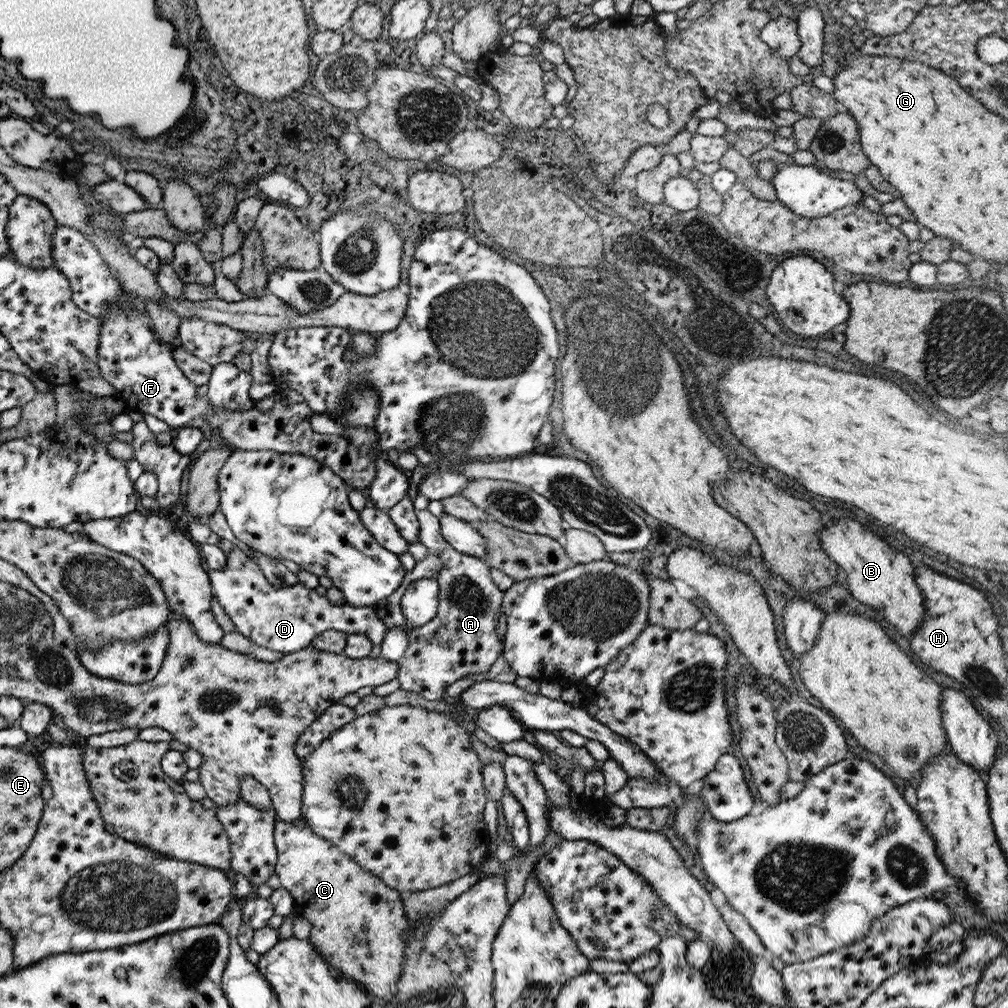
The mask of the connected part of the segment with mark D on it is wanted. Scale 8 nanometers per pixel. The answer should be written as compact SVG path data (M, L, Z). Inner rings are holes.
M235 546L226 554L226 560L223 570L208 571L212 595L233 622L234 632L245 636L253 645L287 655L309 648L309 643L317 635L327 630L337 630L346 635L363 634L372 645L380 646L386 630L371 605L349 606L343 603L333 606L325 597L298 583L285 588L274 588L264 578L258 564L251 562Z

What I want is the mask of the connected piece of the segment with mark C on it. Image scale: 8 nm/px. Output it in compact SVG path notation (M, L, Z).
M301 818L291 822L277 819L272 837L276 848L274 874L278 876L280 886L293 897L294 915L304 918L311 925L307 939L312 947L340 976L364 986L372 998L380 1002L394 1000L404 961L404 932L408 930L409 923L400 898L402 893L385 886L369 871L359 868L357 862L353 862L351 857L343 854L329 841L317 836Z

